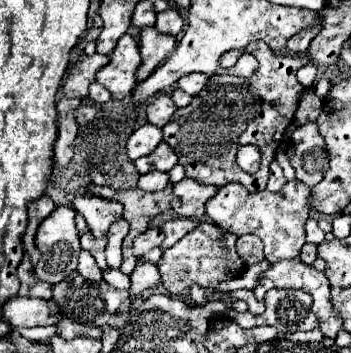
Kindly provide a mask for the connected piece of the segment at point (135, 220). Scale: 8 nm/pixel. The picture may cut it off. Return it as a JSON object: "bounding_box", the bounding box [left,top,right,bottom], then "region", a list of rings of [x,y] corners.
{"bounding_box":[86,184,172,274],"region":[[[168,184],[160,192],[144,192],[140,188],[128,188],[128,190],[114,190],[114,188],[100,188],[100,186],[86,186],[86,194],[92,196],[102,196],[108,200],[116,200],[124,204],[124,220],[130,224],[130,232],[124,238],[122,244],[122,256],[124,262],[120,270],[124,274],[132,274],[136,266],[136,258],[132,254],[132,242],[136,236],[148,230],[150,220],[154,220],[158,214],[164,214],[170,210],[170,200],[172,200],[172,184]]]}

